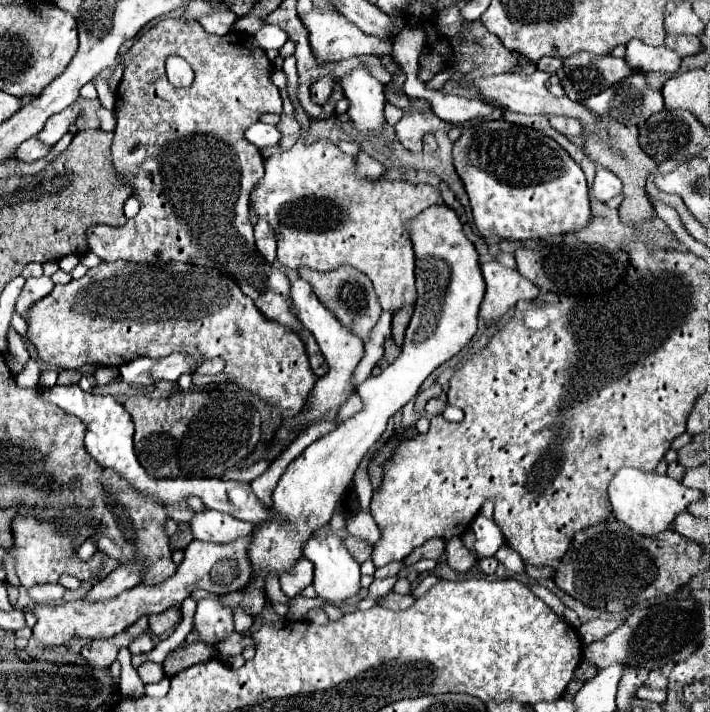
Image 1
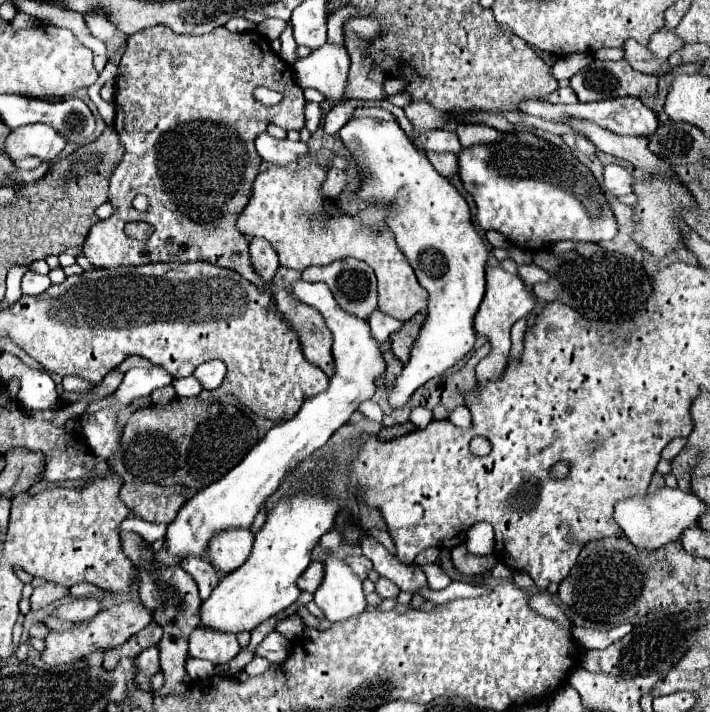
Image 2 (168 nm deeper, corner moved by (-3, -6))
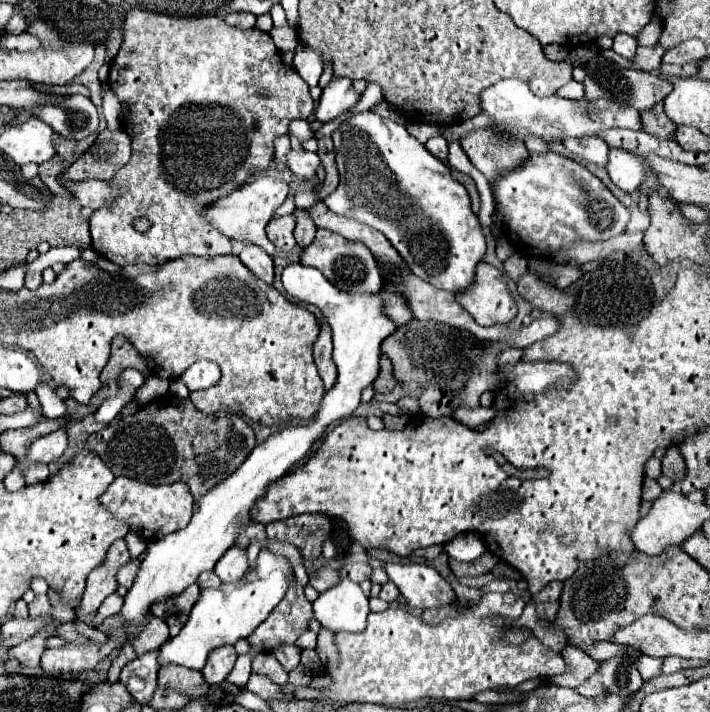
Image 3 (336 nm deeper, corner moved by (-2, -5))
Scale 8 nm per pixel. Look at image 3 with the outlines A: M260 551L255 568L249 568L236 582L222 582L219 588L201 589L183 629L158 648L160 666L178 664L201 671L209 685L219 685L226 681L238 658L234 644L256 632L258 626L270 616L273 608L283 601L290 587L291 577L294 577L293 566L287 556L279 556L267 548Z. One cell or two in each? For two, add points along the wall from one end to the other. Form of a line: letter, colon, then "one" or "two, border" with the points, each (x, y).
A: two, border (233, 645), (226, 644), (215, 647), (207, 655), (203, 667), (199, 670)

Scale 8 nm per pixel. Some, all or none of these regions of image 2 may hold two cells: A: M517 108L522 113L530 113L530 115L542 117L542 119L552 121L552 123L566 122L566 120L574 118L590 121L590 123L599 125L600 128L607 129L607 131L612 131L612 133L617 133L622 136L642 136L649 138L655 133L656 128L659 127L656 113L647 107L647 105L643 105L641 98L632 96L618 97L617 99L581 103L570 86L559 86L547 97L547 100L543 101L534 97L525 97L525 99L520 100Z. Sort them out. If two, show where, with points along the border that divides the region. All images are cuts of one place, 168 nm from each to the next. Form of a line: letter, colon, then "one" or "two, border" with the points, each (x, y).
A: two, border (546, 100), (555, 103), (578, 102)

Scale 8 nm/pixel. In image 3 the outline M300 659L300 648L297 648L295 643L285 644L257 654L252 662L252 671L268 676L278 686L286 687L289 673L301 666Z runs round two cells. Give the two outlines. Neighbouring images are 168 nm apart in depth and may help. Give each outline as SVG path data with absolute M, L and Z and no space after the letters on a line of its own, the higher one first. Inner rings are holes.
M285 644L277 646L270 651L281 666L287 670L287 673L291 673L295 668L300 667L301 650L293 644Z
M270 651L257 654L252 662L252 671L268 676L278 686L286 687L288 685L289 673Z

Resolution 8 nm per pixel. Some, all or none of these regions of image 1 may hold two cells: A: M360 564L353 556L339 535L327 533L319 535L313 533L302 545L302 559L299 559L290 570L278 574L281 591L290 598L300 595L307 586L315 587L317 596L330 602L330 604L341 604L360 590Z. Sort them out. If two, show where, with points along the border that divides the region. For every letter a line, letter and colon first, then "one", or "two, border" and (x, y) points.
A: two, border (302, 558), (307, 558), (313, 565), (312, 584)

